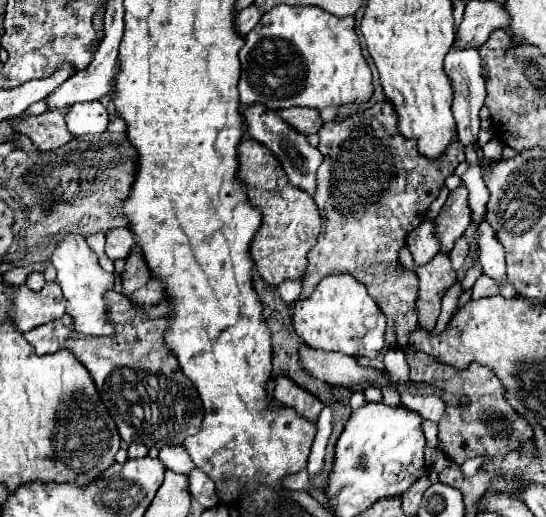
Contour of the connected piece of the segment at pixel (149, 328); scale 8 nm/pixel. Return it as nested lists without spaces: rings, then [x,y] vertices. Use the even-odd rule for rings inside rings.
[[[117,291],[109,293],[109,317],[113,317],[113,325],[117,327],[115,337],[85,337],[73,331],[73,319],[65,315],[27,331],[25,339],[35,347],[37,355],[55,353],[57,349],[71,349],[75,357],[81,359],[95,379],[101,401],[107,405],[125,443],[139,439],[139,443],[147,447],[155,445],[157,449],[165,445],[181,445],[185,437],[195,435],[197,429],[201,429],[205,411],[195,385],[183,375],[179,361],[163,341],[163,335],[169,329],[169,317],[149,319],[141,313],[141,309],[137,309],[131,297]],[[127,389],[137,391],[141,399],[137,405],[143,405],[143,415],[135,415],[135,403],[123,399],[123,391]]]

